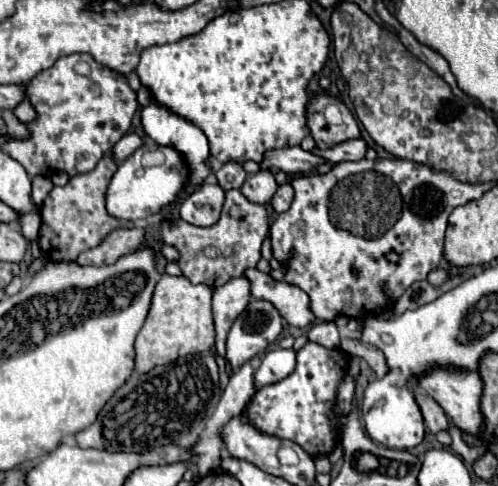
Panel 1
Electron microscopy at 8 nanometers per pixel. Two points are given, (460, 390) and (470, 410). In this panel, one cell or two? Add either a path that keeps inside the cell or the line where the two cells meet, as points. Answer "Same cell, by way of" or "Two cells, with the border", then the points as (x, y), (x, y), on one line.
Same cell, by way of (465, 404)

